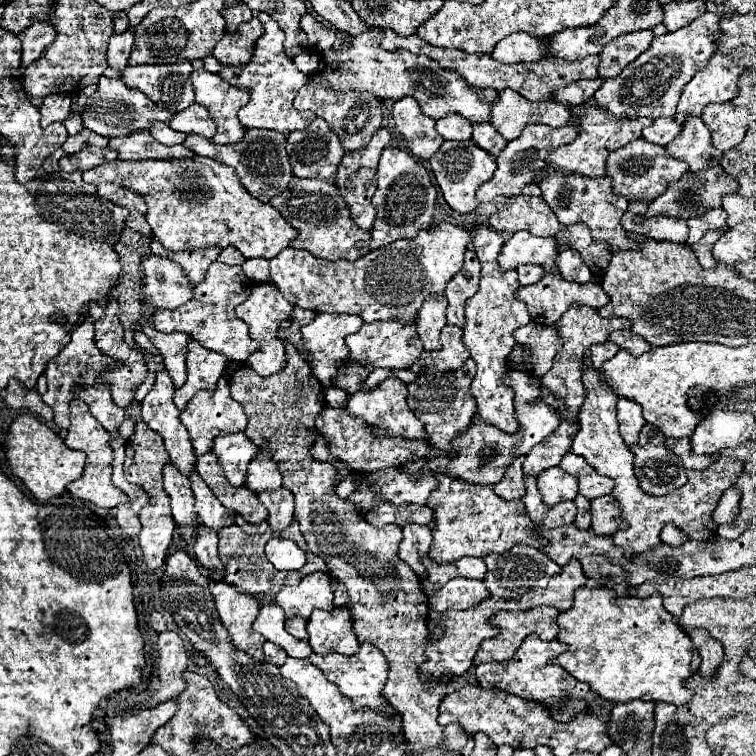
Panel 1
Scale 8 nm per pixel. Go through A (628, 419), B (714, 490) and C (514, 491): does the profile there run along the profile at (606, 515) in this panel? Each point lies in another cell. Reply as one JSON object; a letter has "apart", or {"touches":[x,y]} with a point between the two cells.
{"A":"apart","B":{"touches":[619,515]},"C":"apart"}

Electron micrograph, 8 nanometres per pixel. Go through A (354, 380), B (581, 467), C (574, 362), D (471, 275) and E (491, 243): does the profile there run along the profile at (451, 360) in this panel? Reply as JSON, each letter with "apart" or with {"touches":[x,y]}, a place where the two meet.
{"A":{"touches":[416,360]},"B":"apart","C":"apart","D":{"touches":[455,325]},"E":{"touches":[463,343]}}

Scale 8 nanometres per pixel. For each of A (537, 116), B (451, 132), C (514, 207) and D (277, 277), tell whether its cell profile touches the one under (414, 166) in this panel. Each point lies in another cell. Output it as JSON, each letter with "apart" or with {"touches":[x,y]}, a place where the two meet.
{"A":"apart","B":"apart","C":"apart","D":{"touches":[403,238]}}

